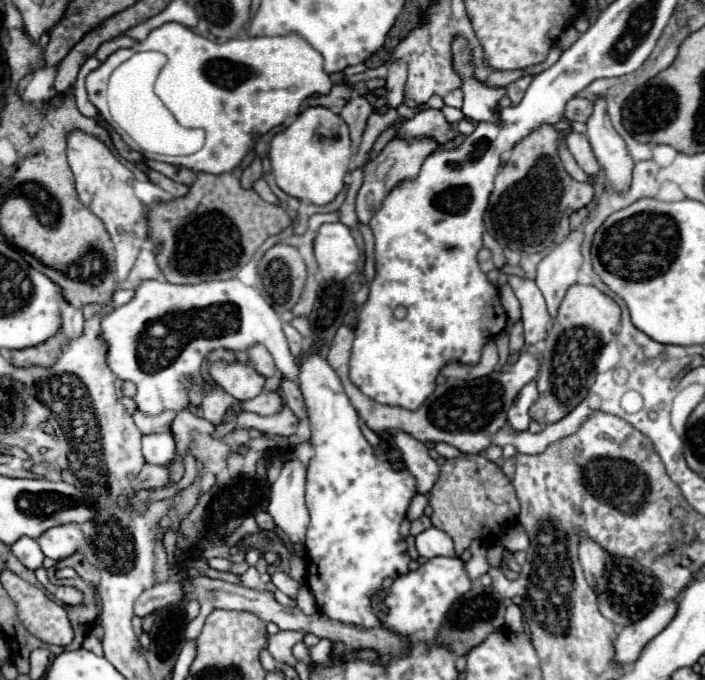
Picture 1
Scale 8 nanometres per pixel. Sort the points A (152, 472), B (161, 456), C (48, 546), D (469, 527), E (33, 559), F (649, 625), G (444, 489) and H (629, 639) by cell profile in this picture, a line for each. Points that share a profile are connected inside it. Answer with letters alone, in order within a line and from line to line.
A
B
C
D G
E
F H

